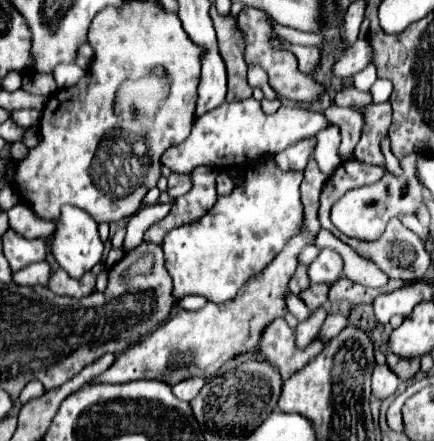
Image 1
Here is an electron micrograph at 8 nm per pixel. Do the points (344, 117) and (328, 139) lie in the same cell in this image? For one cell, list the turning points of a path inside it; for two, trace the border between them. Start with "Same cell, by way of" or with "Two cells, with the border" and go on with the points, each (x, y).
Two cells, with the border (331, 124), (338, 125), (338, 128), (340, 128), (340, 134), (342, 134), (342, 142), (340, 142), (339, 155), (340, 158), (342, 158), (343, 160)

